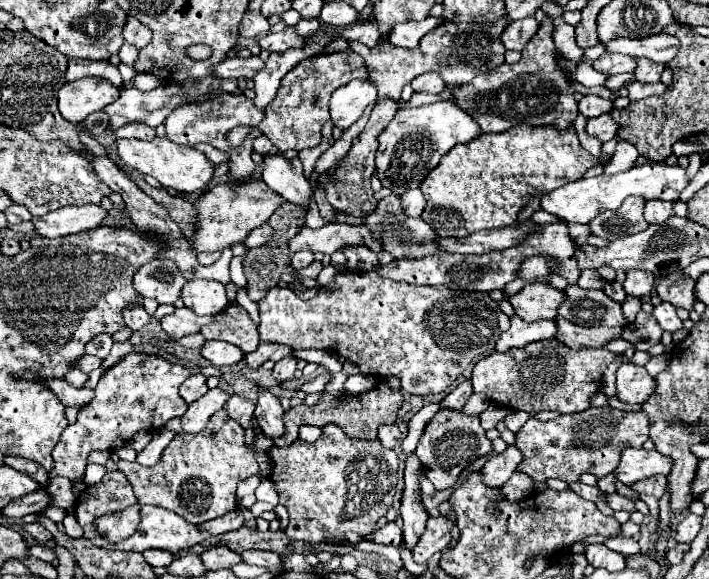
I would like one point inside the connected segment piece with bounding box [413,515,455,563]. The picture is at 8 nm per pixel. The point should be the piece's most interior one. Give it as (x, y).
(437, 534)

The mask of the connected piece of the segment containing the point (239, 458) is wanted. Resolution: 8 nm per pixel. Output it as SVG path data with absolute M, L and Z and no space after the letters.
M213 413L209 419L209 425L203 431L199 431L197 435L175 435L173 441L167 445L167 449L163 451L163 457L157 465L143 467L139 463L119 461L117 469L121 473L125 473L127 481L133 485L135 497L139 499L141 505L145 505L145 503L157 505L157 507L163 507L163 509L169 509L169 511L181 515L189 523L205 523L205 521L225 515L227 511L237 509L235 489L243 479L255 475L259 471L259 465L245 447L245 429L237 421L233 421L227 413Z

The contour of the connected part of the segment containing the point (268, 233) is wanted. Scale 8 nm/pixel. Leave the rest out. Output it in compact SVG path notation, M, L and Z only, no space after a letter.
M265 223L265 225L253 229L253 231L247 235L245 245L247 245L249 249L253 249L253 247L261 247L261 245L265 245L271 237L273 237L273 227L271 227L269 223Z

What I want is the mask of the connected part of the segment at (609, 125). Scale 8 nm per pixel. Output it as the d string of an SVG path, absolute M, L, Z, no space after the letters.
M601 115L601 117L595 117L595 119L587 119L587 127L585 131L591 135L591 137L597 137L601 143L609 141L615 137L617 133L617 123L611 119L611 115Z

